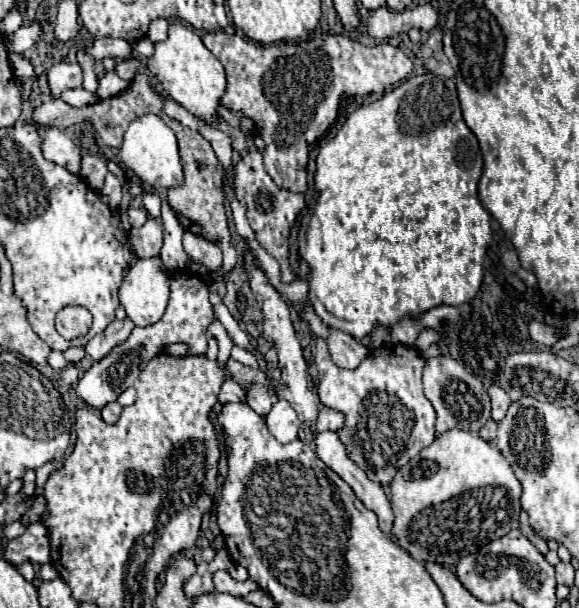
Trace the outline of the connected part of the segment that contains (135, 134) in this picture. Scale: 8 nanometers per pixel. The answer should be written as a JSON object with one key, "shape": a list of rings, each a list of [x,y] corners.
{"shape":[[[144,115],[130,123],[130,127],[124,133],[124,143],[120,147],[120,157],[128,169],[132,169],[142,183],[152,185],[154,189],[172,189],[180,187],[184,183],[182,163],[178,155],[176,135],[172,129],[158,117],[158,115]]]}

